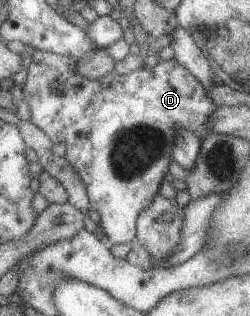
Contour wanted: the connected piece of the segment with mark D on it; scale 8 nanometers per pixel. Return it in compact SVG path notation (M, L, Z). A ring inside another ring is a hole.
M37 50L32 54L33 61L29 67L27 82L22 86L24 97L29 101L32 109L32 119L38 127L41 127L54 139L55 143L66 143L68 154L66 157L74 164L74 167L80 172L82 179L86 182L91 195L92 205L94 209L98 209L102 215L102 227L108 238L114 244L134 243L139 237L139 220L142 212L148 209L157 199L157 195L162 191L162 180L170 173L170 165L174 161L174 150L177 147L177 133L189 129L195 134L206 139L213 131L213 117L217 113L219 105L210 97L209 89L198 79L192 71L190 71L176 57L172 60L160 62L154 69L141 69L129 74L118 75L118 73L108 74L102 80L91 80L84 77L77 71L78 60L72 56L57 54L46 50Z

